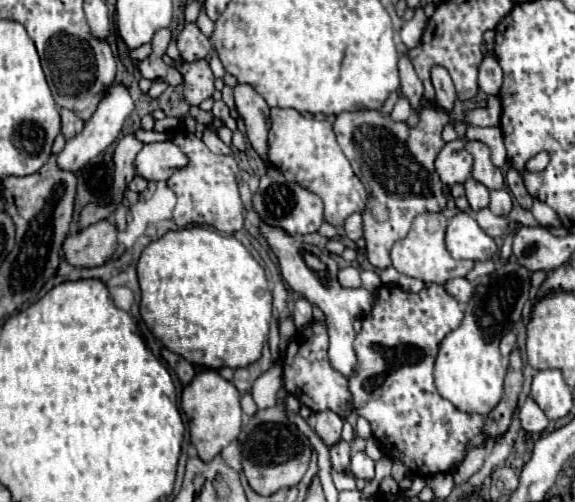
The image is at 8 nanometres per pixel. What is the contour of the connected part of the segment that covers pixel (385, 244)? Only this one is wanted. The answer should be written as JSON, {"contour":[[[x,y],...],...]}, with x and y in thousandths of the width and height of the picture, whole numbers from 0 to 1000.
{"contour":[[[743,211],[732,223],[732,239],[722,255],[711,255],[704,243],[683,243],[677,231],[663,231],[656,219],[600,223],[600,227],[590,227],[579,247],[586,283],[597,307],[610,323],[624,359],[642,378],[642,402],[631,422],[631,474],[638,478],[638,502],[635,502],[638,518],[659,538],[670,538],[673,530],[680,530],[677,498],[690,478],[708,470],[711,450],[725,426],[767,422],[774,414],[774,367],[763,359],[753,323],[774,287],[767,275],[767,259],[777,243],[781,243],[781,231],[770,219],[757,219]]]}

